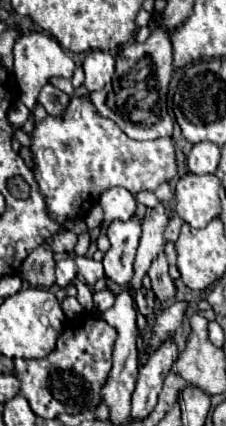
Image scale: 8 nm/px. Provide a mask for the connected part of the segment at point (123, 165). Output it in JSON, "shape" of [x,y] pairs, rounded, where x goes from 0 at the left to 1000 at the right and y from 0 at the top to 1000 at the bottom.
{"shape":[[[381,228],[319,232],[283,275],[212,270],[186,289],[159,289],[133,350],[150,359],[159,411],[177,415],[159,425],[177,434],[177,448],[204,462],[212,495],[230,500],[230,509],[248,509],[265,533],[274,533],[283,514],[301,514],[301,509],[372,509],[389,500],[389,491],[434,477],[442,453],[487,439],[531,434],[531,439],[558,439],[584,458],[602,458],[628,444],[681,448],[717,425],[752,425],[779,411],[770,340],[761,340],[752,322],[690,326],[690,331],[566,326],[531,303],[513,303],[513,293],[496,293],[496,284],[434,270],[425,256],[407,256],[407,246],[389,246]]]}

